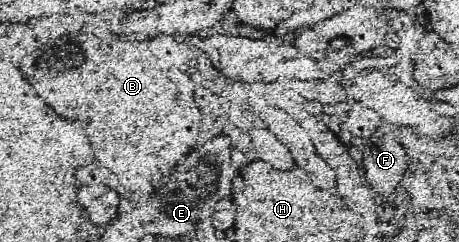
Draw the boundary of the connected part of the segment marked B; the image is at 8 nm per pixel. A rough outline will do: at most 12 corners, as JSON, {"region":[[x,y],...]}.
{"region":[[70,32],[18,60],[146,202],[200,140],[170,34]]}

